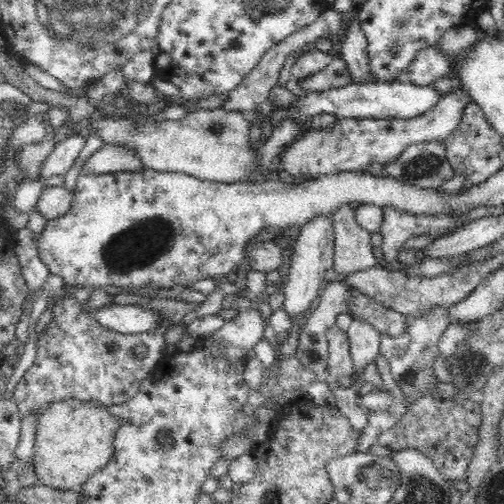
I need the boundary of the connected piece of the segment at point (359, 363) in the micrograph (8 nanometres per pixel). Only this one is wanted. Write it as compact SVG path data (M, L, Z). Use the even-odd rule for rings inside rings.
M354 319L347 330L349 351L354 365L354 373L363 372L366 365L375 362L380 355L380 331L368 321Z

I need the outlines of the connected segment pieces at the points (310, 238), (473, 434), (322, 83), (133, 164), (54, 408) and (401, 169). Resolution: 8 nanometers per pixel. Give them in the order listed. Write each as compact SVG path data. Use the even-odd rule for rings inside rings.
M320 216L304 224L299 230L299 235L293 246L291 255L290 274L284 283L283 309L290 318L308 311L310 303L323 285L323 279L327 270L334 268L334 229L332 216Z
M438 382L434 384L424 396L420 396L416 402L412 402L403 417L392 428L382 432L377 441L382 446L390 447L393 451L412 448L424 453L434 463L440 475L444 479L452 481L452 485L454 485L454 481L467 481L468 465L470 465L471 455L479 439L479 428L483 414L481 404L478 402L466 399L463 403L454 403L456 394L458 394L458 389L454 387L454 383Z
M342 56L334 57L333 62L327 68L324 68L322 72L297 81L304 92L324 92L324 90L354 83L351 82L346 61L342 59Z
M106 144L88 158L80 173L106 174L142 169L142 159L130 147Z
M66 398L53 402L38 415L34 450L34 471L39 484L54 489L78 489L100 468L110 462L119 418L110 414L110 406L90 400Z
M442 141L408 146L394 162L386 164L384 172L404 183L431 189L442 186L455 175Z

